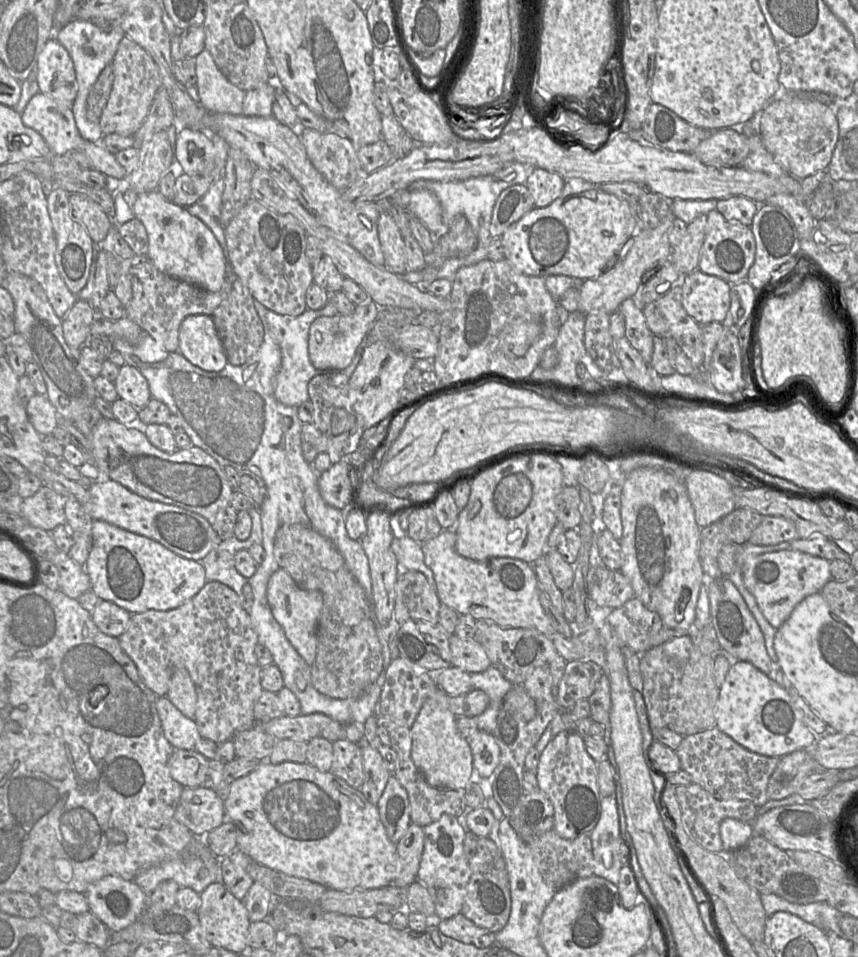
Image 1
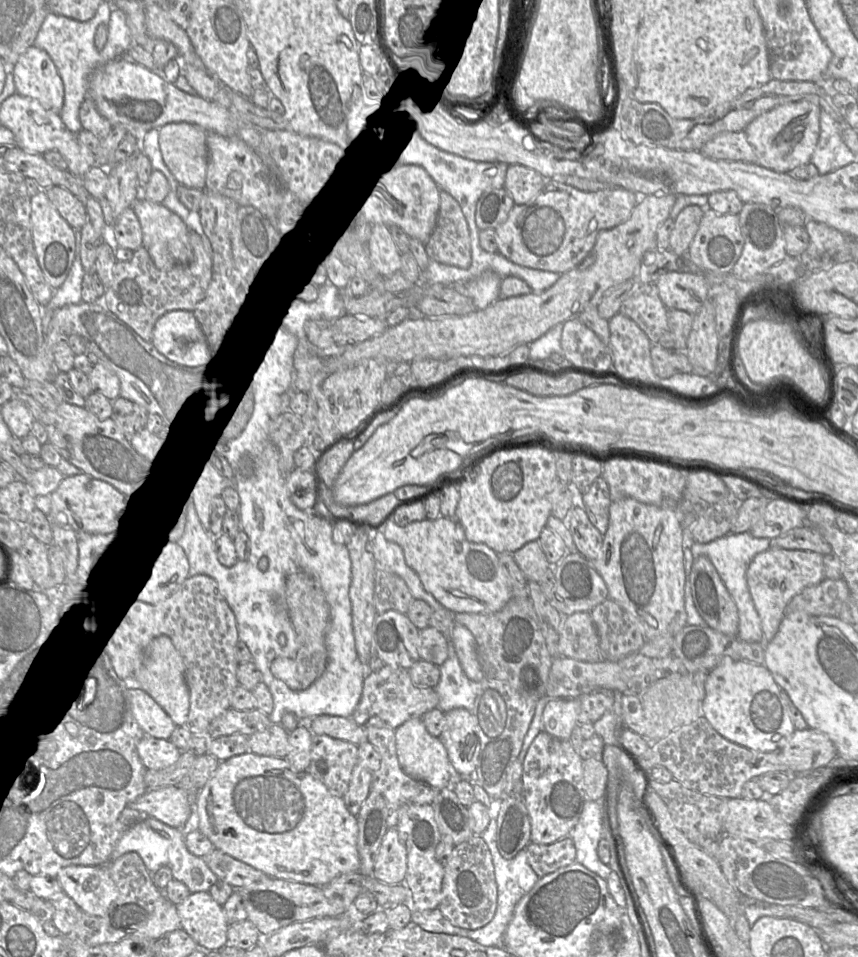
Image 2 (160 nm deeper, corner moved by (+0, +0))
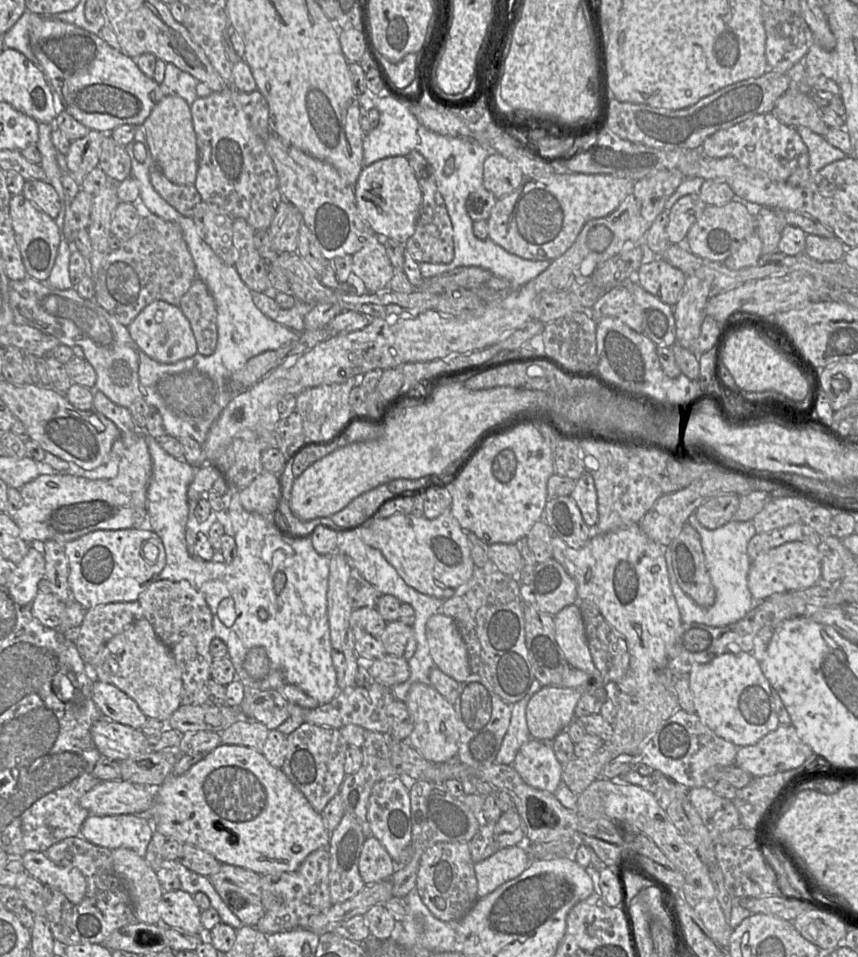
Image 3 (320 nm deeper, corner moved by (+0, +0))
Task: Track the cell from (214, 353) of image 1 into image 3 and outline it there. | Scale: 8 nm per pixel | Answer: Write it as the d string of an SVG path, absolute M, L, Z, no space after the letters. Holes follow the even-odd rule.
M162 300L148 304L127 326L127 330L137 346L148 357L159 363L176 363L198 353L188 319L178 306Z

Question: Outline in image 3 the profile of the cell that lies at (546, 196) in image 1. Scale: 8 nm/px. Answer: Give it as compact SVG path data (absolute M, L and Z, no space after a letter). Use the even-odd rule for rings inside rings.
M491 152L483 165L483 186L497 199L512 193L524 179L521 169L500 153Z

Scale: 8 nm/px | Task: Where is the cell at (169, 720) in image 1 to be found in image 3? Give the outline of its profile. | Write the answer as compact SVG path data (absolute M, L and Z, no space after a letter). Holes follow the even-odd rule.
M95 680L92 685L92 699L103 718L135 730L141 729L148 720L136 702L112 684Z

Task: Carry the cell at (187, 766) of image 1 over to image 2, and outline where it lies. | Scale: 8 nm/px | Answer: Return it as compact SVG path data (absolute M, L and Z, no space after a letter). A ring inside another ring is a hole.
M145 735L137 745L138 755L147 769L159 770L173 765L182 752L169 740Z

